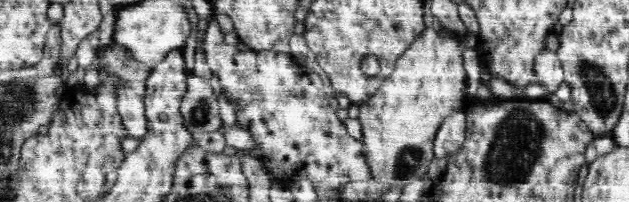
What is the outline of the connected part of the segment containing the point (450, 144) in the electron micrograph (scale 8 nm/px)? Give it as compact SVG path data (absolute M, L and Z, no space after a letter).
M464 109L454 111L443 120L434 135L432 141L434 157L447 157L452 151L461 147L466 131L466 113Z

